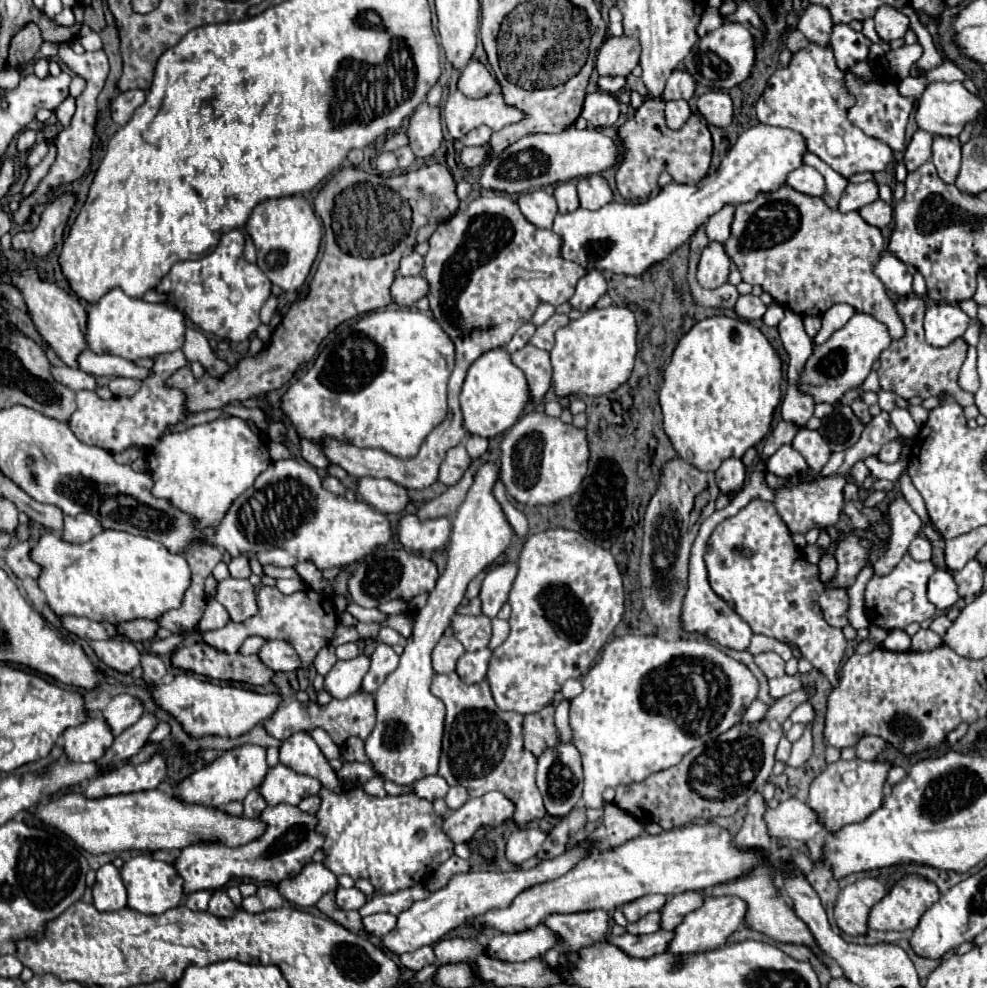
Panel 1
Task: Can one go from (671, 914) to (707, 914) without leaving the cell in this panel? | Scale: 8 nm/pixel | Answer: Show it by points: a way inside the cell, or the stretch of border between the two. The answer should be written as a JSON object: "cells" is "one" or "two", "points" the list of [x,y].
{"cells":"two","points":[[675,930],[688,913],[699,909],[704,904],[704,899],[706,899],[708,894]]}

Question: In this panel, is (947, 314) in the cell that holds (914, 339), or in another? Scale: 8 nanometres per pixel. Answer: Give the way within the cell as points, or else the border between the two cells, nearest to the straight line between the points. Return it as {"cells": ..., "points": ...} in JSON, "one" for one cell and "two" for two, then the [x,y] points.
{"cells":"two","points":[[928,305],[928,308],[925,312],[923,326],[925,331],[925,340],[932,347],[947,347],[948,345],[951,345],[956,339],[963,338]]}

